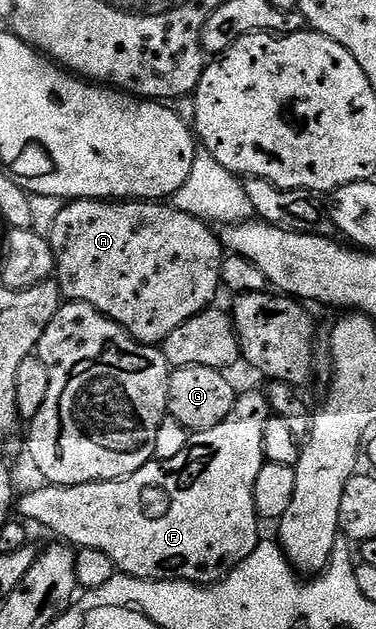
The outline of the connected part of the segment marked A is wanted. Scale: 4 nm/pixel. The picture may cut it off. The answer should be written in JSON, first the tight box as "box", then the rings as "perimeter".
{"box":[50,199,225,346],"perimeter":[[[77,199],[64,203],[50,236],[51,249],[55,251],[55,276],[60,293],[68,301],[93,306],[101,314],[105,314],[110,320],[120,324],[139,343],[152,346],[162,345],[163,339],[169,334],[173,334],[173,330],[177,330],[177,326],[181,326],[181,322],[189,322],[189,318],[212,307],[216,303],[215,295],[221,292],[221,266],[225,249],[222,239],[214,230],[216,231],[208,221],[198,220],[193,214],[185,214],[167,202],[112,202],[110,200]]]}

